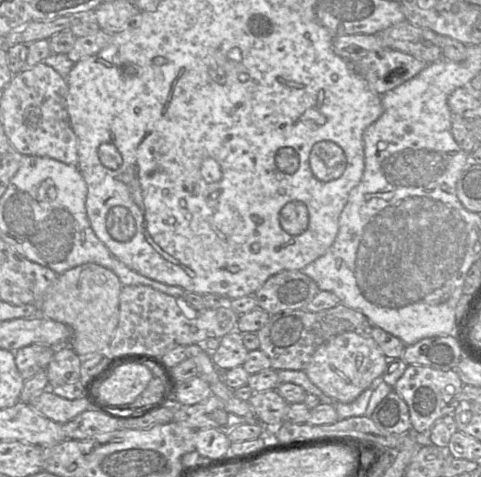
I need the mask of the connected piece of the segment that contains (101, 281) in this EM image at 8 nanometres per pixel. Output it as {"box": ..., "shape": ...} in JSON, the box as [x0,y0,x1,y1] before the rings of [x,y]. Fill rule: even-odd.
{"box":[39,263,122,356],"shape":[[[86,263],[58,275],[39,305],[39,315],[69,326],[72,337],[68,345],[80,356],[106,353],[119,321],[122,283],[110,269],[95,263]]]}

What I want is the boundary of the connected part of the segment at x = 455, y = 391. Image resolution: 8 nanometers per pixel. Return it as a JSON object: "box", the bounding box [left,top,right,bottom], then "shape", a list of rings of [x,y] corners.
{"box":[393,364,463,434],"shape":[[[420,364],[408,365],[403,375],[393,387],[407,403],[412,429],[419,434],[427,434],[434,423],[453,413],[454,405],[460,394],[463,382],[453,370],[442,371]]]}

